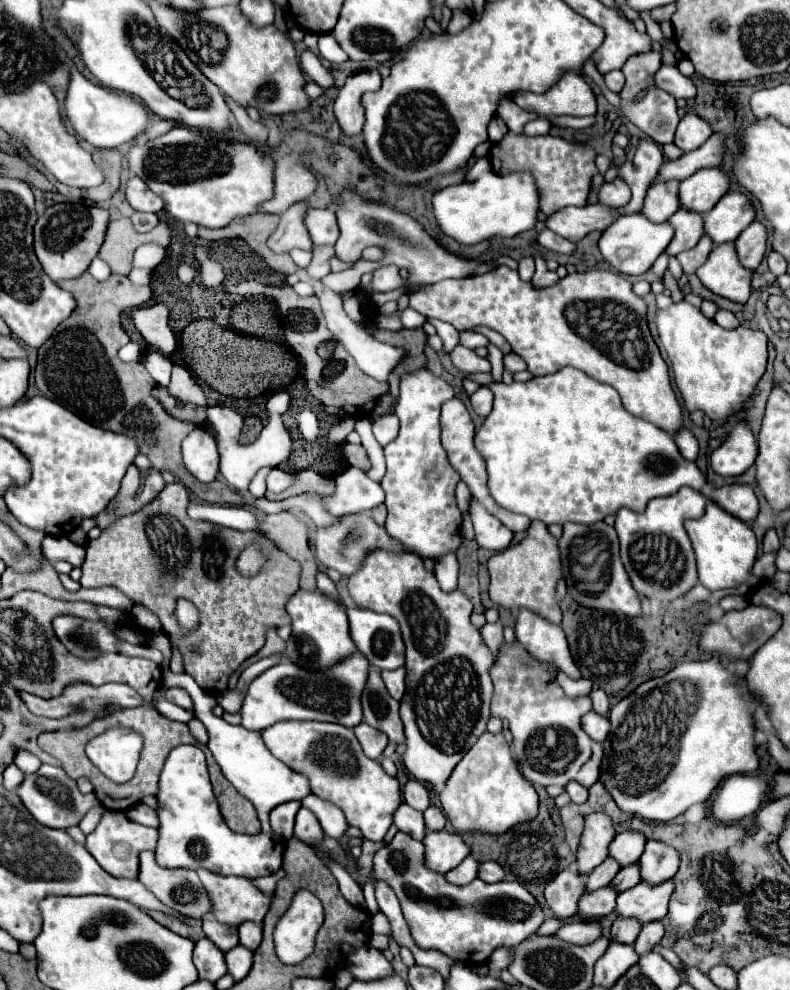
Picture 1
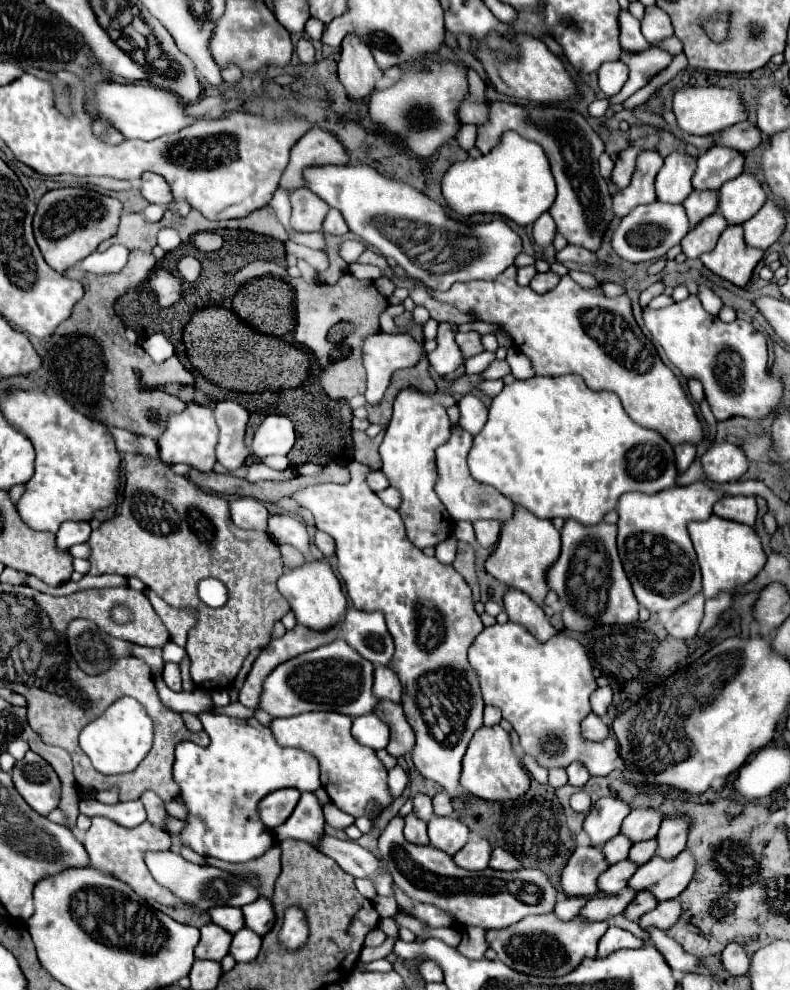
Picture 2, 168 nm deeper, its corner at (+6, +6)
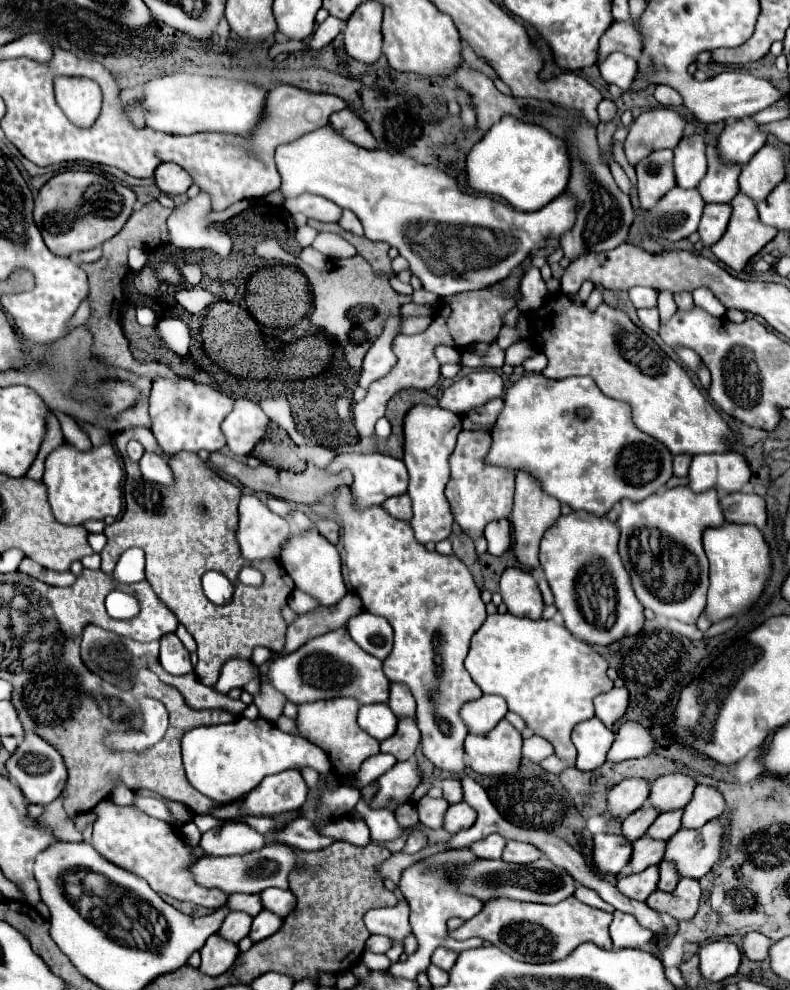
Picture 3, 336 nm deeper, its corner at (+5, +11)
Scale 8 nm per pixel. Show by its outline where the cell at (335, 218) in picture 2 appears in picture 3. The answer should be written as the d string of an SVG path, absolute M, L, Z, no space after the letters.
M344 211L344 217L340 219L340 225L342 225L346 231L354 233L354 235L364 235L362 223L360 223L360 219L358 219L352 211Z

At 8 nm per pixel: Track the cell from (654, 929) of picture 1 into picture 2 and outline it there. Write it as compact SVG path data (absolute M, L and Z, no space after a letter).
M667 900L667 902L659 902L655 910L643 914L643 918L639 918L639 926L641 928L659 928L659 930L667 930L671 928L681 914L681 906L679 900Z

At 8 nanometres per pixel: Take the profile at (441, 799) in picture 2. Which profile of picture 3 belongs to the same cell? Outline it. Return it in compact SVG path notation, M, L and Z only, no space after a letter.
M442 779L442 791L444 791L444 799L448 803L460 803L464 793L462 793L462 785L458 779Z

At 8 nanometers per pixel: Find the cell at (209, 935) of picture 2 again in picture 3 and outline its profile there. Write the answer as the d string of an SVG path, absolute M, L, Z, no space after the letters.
M232 911L226 919L224 919L224 925L220 927L220 935L222 937L228 937L230 941L240 941L242 937L246 937L250 933L250 927L252 927L252 915L248 913L240 913L240 911Z

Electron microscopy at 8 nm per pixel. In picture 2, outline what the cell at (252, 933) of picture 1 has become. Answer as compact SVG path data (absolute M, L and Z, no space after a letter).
M257 898L255 902L243 906L241 912L245 916L245 926L249 930L253 930L255 934L263 936L263 934L267 934L267 930L271 930L273 920L275 920L275 914L271 910L271 900Z

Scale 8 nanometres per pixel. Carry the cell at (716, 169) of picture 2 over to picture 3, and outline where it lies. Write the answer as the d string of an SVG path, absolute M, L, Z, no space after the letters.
M744 117L724 127L716 147L724 161L744 165L766 143L766 139L768 135L760 129L760 125L752 117Z

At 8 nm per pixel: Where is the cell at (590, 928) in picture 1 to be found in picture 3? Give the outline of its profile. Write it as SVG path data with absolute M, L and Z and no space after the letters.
M650 865L648 869L640 871L640 873L632 873L632 875L618 879L616 887L620 889L620 893L624 893L636 901L646 901L648 895L656 891L658 879L660 879L660 867Z

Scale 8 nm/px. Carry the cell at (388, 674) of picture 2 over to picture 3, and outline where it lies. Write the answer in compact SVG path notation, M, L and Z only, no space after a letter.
M402 683L390 685L390 709L396 713L396 717L414 717L416 713L416 701L410 693L410 689Z

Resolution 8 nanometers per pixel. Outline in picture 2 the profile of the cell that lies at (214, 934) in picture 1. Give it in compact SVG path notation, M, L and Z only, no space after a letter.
M219 906L215 910L209 910L211 922L215 922L217 926L221 926L225 932L235 934L243 928L243 912L241 908L233 908L233 906Z

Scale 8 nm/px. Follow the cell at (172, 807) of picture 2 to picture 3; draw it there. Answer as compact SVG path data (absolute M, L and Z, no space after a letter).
M288 769L262 779L240 803L223 805L209 813L213 817L229 820L238 815L276 815L282 811L296 811L302 807L308 795L308 785L298 769Z

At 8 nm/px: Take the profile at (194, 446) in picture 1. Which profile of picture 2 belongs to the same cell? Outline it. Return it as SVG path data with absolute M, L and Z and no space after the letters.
M189 404L181 414L175 414L167 422L167 430L159 438L159 456L165 464L189 464L201 472L211 472L215 466L217 426L213 410L199 404Z

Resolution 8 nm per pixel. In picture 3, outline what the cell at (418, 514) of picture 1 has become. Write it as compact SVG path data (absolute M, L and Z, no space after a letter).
M416 405L408 411L404 419L404 463L410 473L410 487L408 495L412 499L412 519L410 525L414 529L414 535L420 543L428 541L442 541L450 535L454 517L450 513L448 499L444 495L444 487L450 479L450 465L448 459L456 445L456 435L462 431L462 419L454 413L448 413L440 407L428 407L428 405Z

